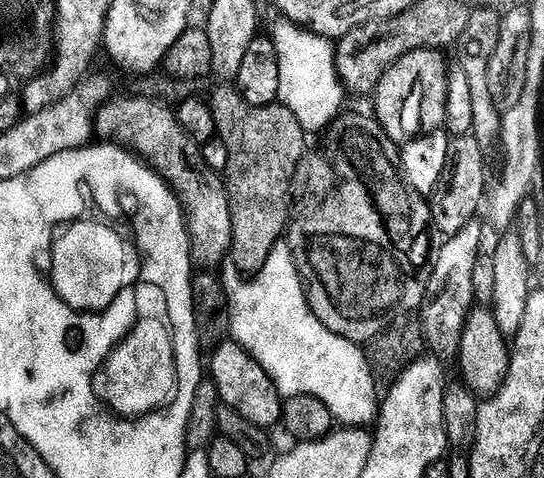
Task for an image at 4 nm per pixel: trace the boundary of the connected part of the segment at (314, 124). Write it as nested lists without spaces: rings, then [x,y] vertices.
[[[282,22],[284,23],[272,32],[276,53],[282,51],[278,102],[292,109],[303,131],[313,133],[321,125],[322,118],[341,101],[342,91],[344,92],[343,84],[338,78],[336,47],[331,40],[314,34],[296,22]]]

